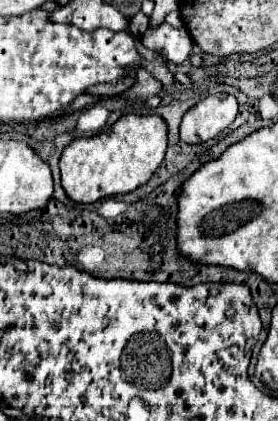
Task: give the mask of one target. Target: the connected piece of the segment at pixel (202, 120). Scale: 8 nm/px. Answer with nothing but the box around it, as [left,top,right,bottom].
[181,94,237,144]

